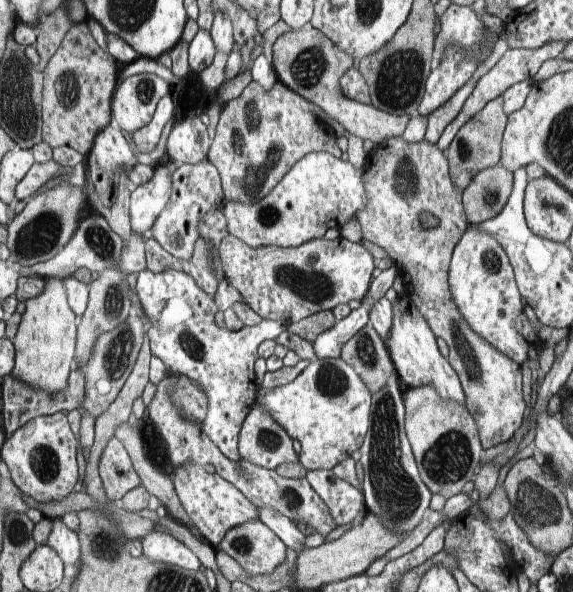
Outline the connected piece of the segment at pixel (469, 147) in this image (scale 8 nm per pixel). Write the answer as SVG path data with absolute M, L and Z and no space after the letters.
M497 97L490 100L477 114L473 115L473 118L465 122L445 151L451 164L452 178L461 191L472 184L473 177L481 170L500 162L500 157L503 155L504 130L508 126L508 112L504 104L505 98Z

